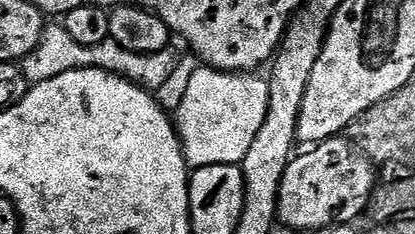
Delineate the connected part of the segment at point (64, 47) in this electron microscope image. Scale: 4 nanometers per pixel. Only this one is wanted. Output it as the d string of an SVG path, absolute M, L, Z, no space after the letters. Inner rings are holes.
M62 23L44 27L41 42L30 54L23 57L21 67L23 76L28 85L34 86L41 82L49 82L49 78L58 78L61 74L69 74L69 70L78 68L100 68L106 72L112 72L123 76L134 84L139 84L148 90L158 90L170 76L177 71L181 56L175 53L174 47L165 50L157 50L157 54L133 54L133 50L125 50L118 42L107 39L105 42L97 42L97 46L81 46L69 34L69 30L63 28Z

